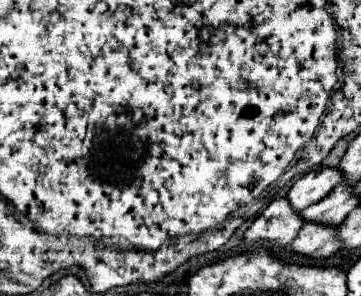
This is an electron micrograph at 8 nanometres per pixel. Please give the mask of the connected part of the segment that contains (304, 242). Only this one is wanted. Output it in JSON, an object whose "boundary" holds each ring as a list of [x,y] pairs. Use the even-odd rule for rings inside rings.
{"boundary":[[[306,222],[296,240],[290,244],[290,250],[310,258],[328,258],[340,250],[338,226]]]}

